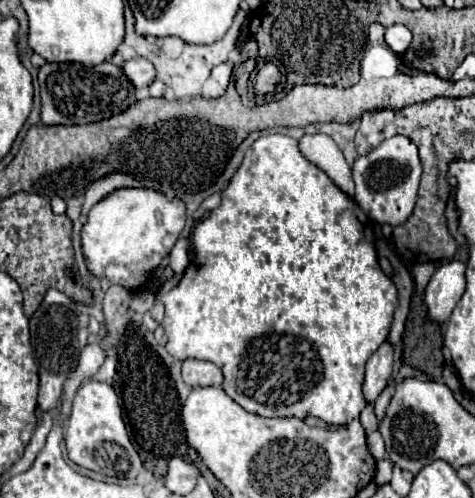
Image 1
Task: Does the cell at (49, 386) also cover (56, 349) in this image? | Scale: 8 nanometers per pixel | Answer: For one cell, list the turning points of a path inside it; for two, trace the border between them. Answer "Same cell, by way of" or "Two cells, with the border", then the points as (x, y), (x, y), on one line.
Same cell, by way of (52, 368)

